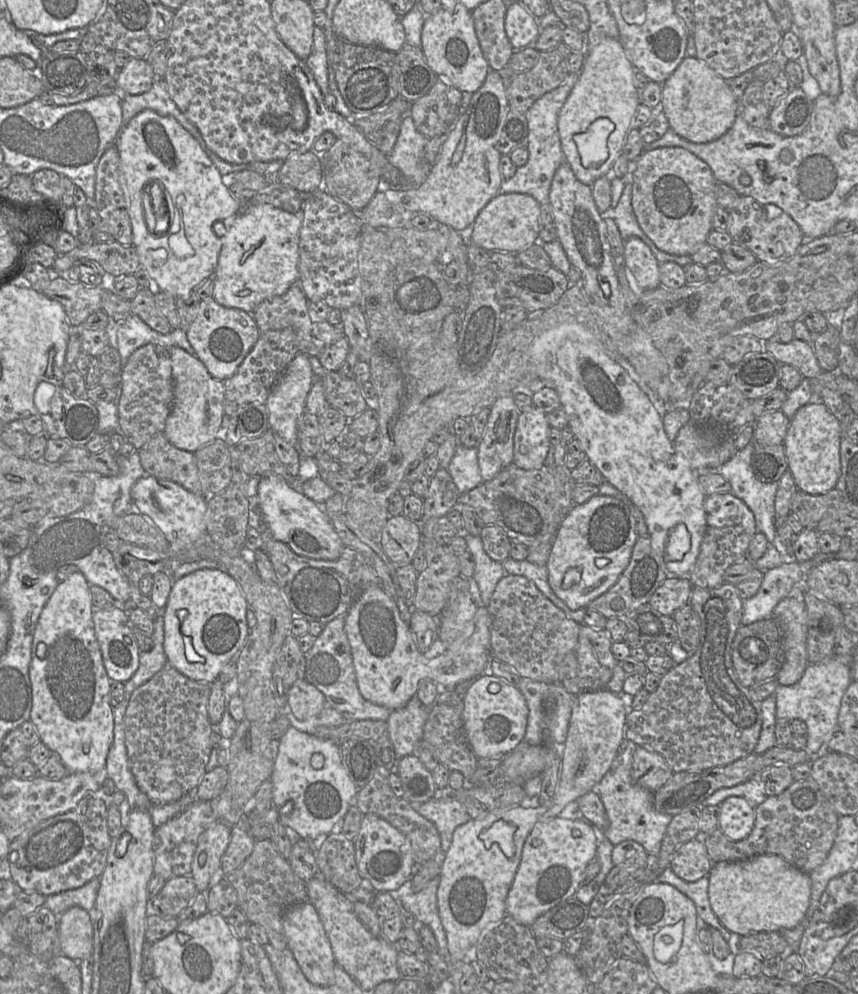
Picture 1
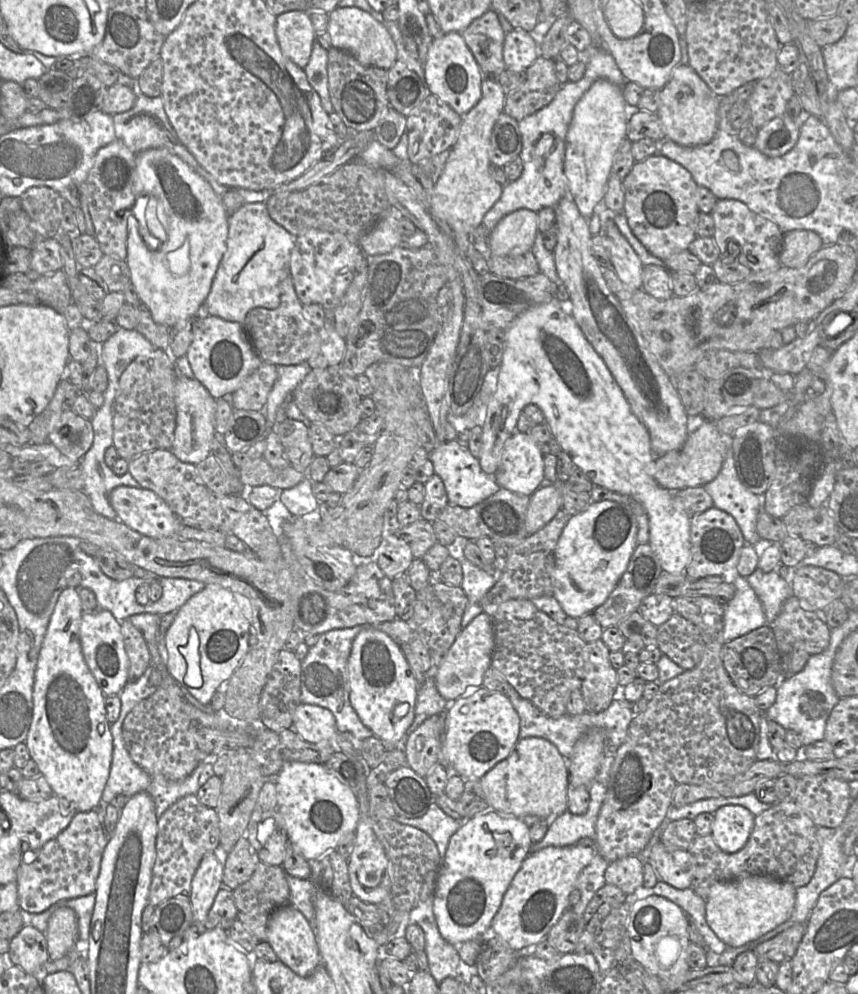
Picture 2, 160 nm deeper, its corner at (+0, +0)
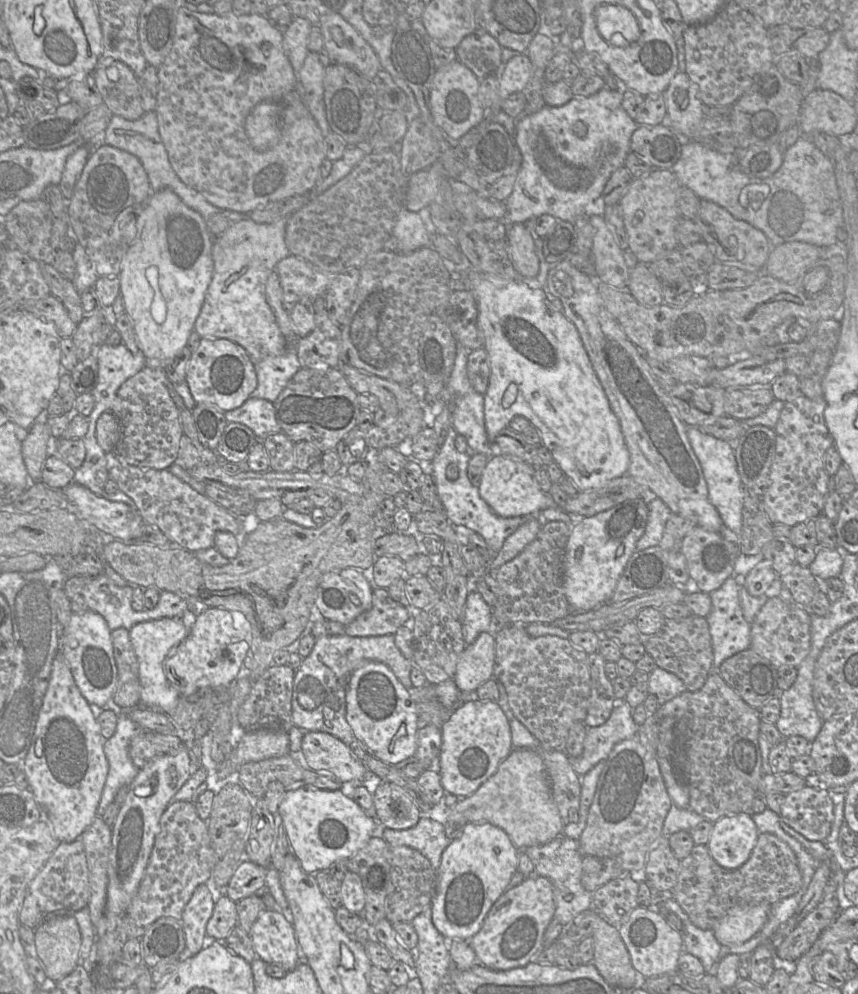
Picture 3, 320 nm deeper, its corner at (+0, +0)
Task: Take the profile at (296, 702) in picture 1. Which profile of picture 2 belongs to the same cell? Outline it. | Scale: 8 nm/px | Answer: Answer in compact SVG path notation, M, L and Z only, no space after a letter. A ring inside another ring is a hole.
M300 703L294 711L293 728L304 740L331 740L338 732L332 712L324 707Z

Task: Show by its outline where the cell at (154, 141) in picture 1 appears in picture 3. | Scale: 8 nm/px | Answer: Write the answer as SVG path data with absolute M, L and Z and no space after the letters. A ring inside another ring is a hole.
M163 189L155 193L152 192L148 202L140 213L137 221L136 237L126 252L119 274L120 279L120 294L123 297L125 311L131 317L137 337L137 344L142 350L146 359L159 360L160 362L168 362L173 359L188 343L191 332L194 330L194 324L202 308L206 291L211 283L214 262L212 258L212 247L214 239L211 236L206 219L203 218L197 211L188 207L172 190Z

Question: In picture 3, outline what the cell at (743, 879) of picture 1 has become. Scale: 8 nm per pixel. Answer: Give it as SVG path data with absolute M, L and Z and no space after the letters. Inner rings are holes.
M767 901L732 907L713 927L716 940L723 947L748 941L767 922L770 909L771 904Z

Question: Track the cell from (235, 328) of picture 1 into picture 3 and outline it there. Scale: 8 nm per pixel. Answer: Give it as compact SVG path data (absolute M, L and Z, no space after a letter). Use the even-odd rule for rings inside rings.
M201 338L188 363L185 381L196 404L214 404L224 412L240 407L257 387L255 368L246 350L227 339Z

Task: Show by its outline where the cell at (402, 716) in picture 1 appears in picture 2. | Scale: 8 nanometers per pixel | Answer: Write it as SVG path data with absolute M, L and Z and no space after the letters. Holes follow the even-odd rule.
M426 678L418 687L414 720L396 746L405 753L408 736L429 717L445 712L446 707L447 701L439 694L434 678Z

